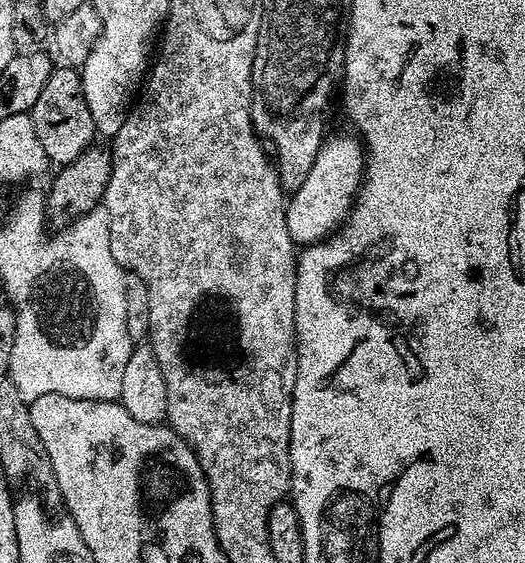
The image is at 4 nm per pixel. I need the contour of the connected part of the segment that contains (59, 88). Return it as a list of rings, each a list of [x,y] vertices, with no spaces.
[[[58,67],[51,73],[40,99],[36,99],[30,118],[36,123],[36,136],[44,146],[44,155],[55,166],[71,165],[84,150],[95,144],[96,130],[92,111],[88,111],[88,99],[84,99],[82,74],[74,67]]]

